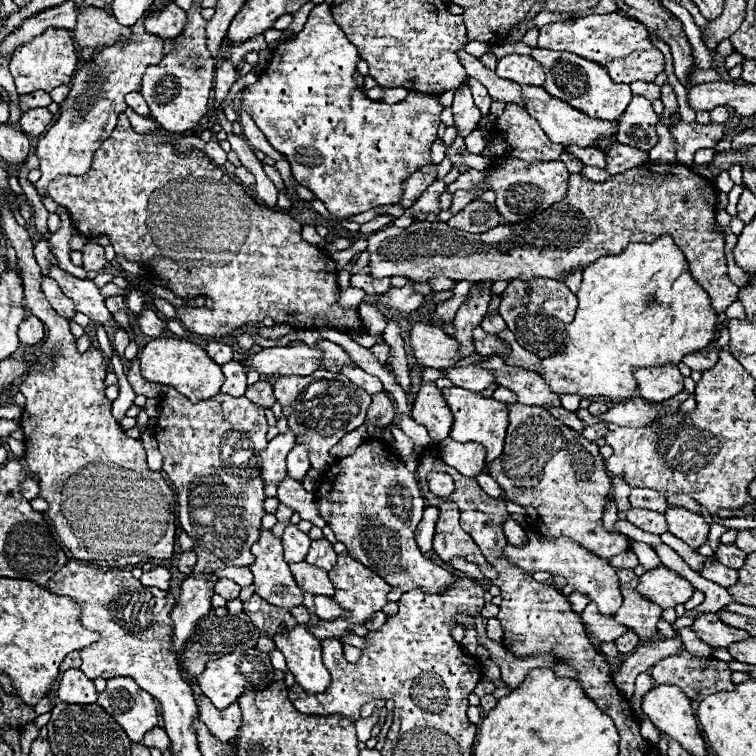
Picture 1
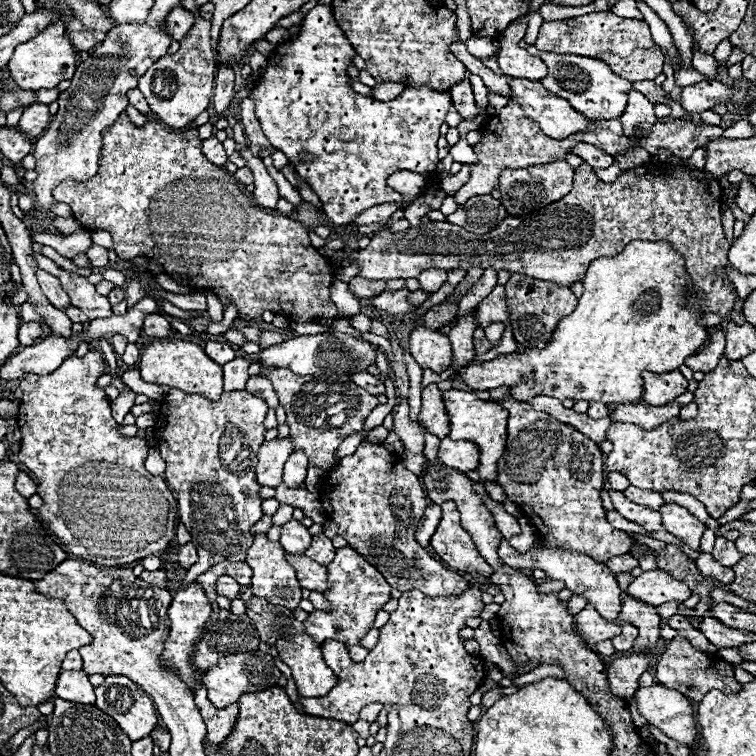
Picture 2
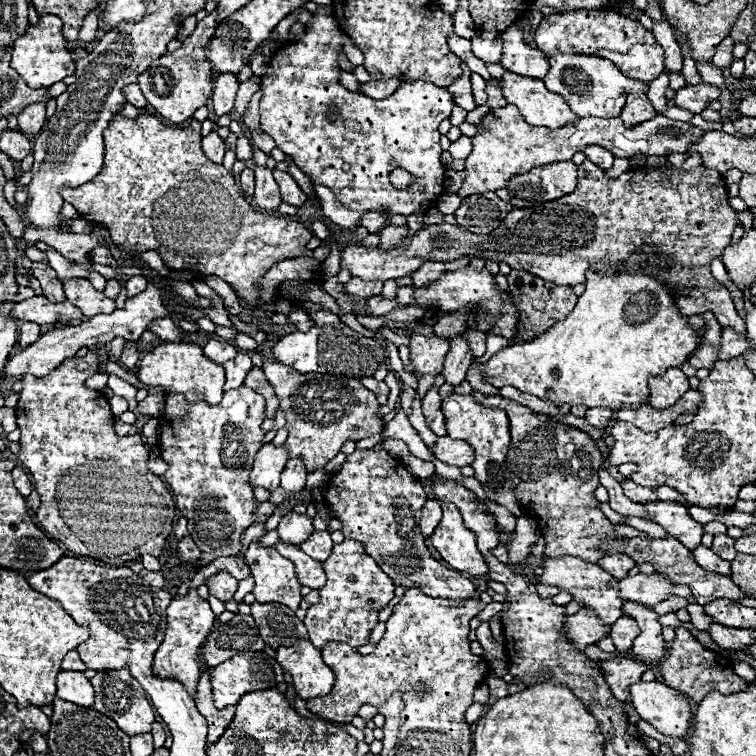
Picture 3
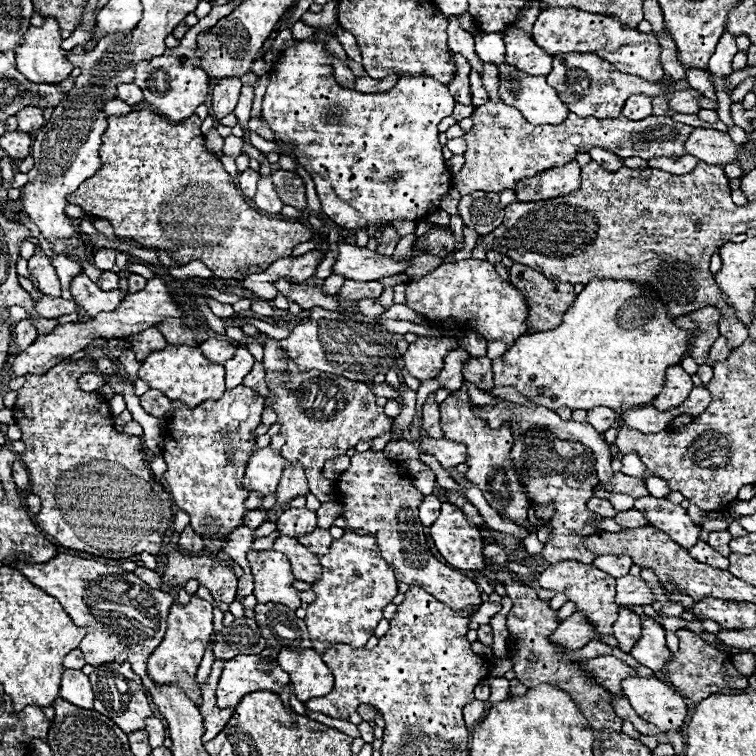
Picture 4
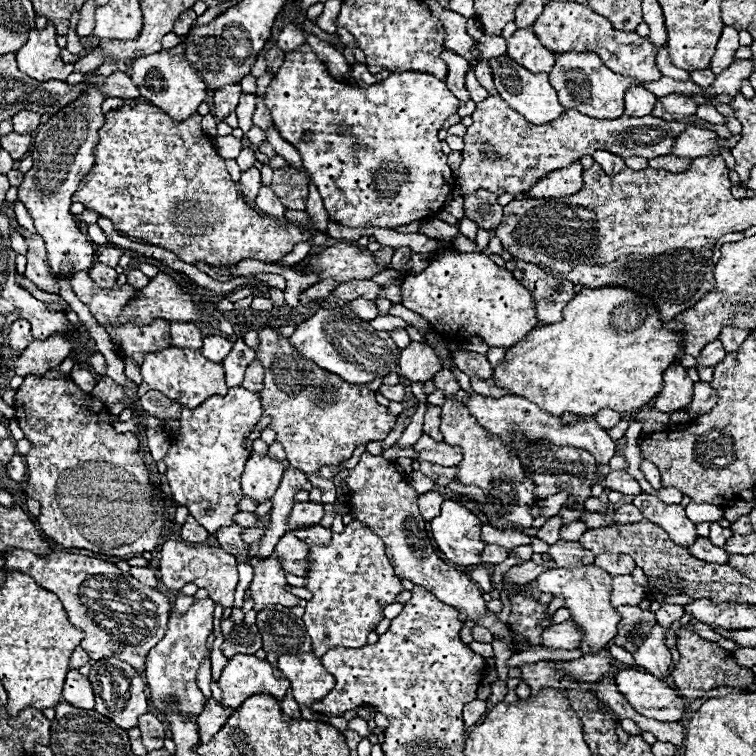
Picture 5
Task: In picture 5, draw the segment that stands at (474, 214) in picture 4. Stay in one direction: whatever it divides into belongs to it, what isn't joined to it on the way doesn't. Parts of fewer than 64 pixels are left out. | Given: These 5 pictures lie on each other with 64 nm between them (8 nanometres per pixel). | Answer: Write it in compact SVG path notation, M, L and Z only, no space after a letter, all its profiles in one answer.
M476 190L470 196L464 196L464 216L474 220L478 228L496 228L502 220L502 206L498 204L498 196L488 190Z

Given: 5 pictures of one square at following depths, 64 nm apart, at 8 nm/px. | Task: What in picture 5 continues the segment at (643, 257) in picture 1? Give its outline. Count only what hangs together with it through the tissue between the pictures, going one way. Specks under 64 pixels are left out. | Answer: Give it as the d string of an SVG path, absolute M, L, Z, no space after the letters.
M602 286L594 290L584 288L564 308L562 322L534 328L518 346L506 350L504 360L494 368L494 382L512 394L530 398L530 402L538 404L552 416L562 416L564 412L574 416L592 416L602 408L630 414L644 408L662 390L662 374L678 360L678 352L682 350L680 336L680 332L664 328L664 322L649 298L618 286Z

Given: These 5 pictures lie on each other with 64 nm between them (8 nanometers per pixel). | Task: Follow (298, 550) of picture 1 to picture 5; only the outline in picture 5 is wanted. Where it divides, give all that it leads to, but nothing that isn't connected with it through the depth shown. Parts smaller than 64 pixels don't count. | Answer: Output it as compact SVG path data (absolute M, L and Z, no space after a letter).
M312 502L294 504L288 518L288 532L298 530L298 526L314 526L314 522L322 520L322 514L324 514L322 504L312 504Z

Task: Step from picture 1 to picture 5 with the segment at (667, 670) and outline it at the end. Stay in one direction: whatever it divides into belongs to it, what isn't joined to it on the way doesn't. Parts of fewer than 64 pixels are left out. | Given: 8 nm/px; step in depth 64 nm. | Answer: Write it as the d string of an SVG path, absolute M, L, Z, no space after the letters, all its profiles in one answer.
M680 630L676 646L680 650L680 660L674 664L672 680L674 680L676 688L678 688L678 694L682 698L686 698L688 702L694 702L694 700L702 698L706 692L714 690L714 688L720 688L720 686L746 688L746 686L750 686L754 682L752 670L746 670L746 668L738 666L732 652L720 648L718 644L714 644L710 640L700 638L692 630Z

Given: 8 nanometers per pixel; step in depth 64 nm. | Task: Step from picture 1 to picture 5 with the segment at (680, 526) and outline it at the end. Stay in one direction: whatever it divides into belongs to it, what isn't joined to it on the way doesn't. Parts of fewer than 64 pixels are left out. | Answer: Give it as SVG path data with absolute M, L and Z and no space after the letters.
M638 494L632 502L646 520L662 526L674 542L680 546L690 546L696 538L696 524L688 520L684 508L680 504L666 504L658 496L652 494Z

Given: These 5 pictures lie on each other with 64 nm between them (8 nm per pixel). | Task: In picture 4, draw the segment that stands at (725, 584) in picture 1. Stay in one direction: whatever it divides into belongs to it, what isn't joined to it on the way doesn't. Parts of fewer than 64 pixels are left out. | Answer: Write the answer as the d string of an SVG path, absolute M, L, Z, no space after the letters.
M698 542L698 544L692 546L688 552L690 552L692 558L696 558L696 560L702 562L702 564L714 566L714 568L718 568L718 570L728 570L728 558L720 556L720 554L718 554L714 548L710 548L710 544L706 544L706 542Z

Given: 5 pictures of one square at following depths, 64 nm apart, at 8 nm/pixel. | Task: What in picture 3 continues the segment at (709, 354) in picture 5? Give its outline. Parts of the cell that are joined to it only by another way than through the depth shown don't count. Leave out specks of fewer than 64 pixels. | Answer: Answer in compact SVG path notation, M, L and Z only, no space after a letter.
M724 328L722 332L722 348L720 348L720 354L718 358L736 358L740 354L744 354L746 350L750 350L750 342L748 342L748 336L744 334L738 334L730 328Z

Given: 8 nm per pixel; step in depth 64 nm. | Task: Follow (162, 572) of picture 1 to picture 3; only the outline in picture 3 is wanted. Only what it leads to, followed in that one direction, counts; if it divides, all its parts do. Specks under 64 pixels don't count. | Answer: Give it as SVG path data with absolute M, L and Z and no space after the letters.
M142 570L142 572L138 572L150 586L154 586L154 588L162 588L164 586L164 576L162 576L162 572L150 572L150 570Z

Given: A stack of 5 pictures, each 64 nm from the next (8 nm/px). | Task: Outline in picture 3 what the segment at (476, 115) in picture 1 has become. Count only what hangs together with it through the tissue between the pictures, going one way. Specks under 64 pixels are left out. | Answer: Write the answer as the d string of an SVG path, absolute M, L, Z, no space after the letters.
M462 62L462 70L464 70L464 74L462 74L456 82L452 82L452 84L448 86L448 92L452 94L456 106L464 108L466 112L472 112L472 110L476 108L474 98L472 98L472 88L470 88L470 74L472 74L472 72L470 72L470 68L466 68L464 62Z

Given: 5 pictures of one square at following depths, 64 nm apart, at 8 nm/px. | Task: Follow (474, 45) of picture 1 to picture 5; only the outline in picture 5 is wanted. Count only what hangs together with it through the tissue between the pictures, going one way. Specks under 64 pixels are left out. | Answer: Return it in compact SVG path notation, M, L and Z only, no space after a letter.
M482 36L476 44L478 44L482 60L498 58L507 52L506 40L502 36Z

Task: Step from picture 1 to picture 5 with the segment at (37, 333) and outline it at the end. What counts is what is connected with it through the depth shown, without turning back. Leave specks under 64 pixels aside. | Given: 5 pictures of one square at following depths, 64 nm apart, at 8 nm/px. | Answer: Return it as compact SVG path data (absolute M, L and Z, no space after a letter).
M16 320L16 322L10 326L8 344L10 344L14 350L24 350L32 340L34 340L34 338L32 338L32 332L30 332L30 322L26 322L26 320Z

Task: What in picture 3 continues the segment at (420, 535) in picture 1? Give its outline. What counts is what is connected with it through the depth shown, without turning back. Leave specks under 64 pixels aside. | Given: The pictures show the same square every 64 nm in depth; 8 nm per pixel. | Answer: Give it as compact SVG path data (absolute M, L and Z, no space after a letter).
M428 500L426 506L422 508L422 520L420 520L420 530L424 538L430 538L430 534L434 532L434 526L438 526L442 518L442 508L436 500Z

